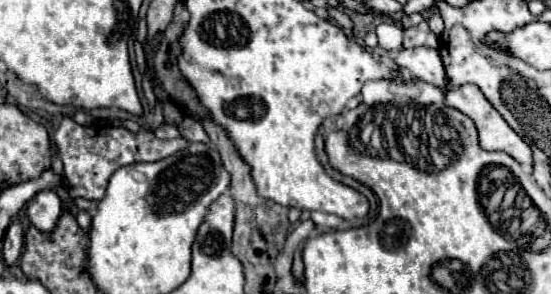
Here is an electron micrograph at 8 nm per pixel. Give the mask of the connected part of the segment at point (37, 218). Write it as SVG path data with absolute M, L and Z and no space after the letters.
M39 191L29 203L27 203L27 217L31 221L31 225L35 225L37 229L49 233L53 231L59 215L61 215L61 201L57 197L55 191Z

